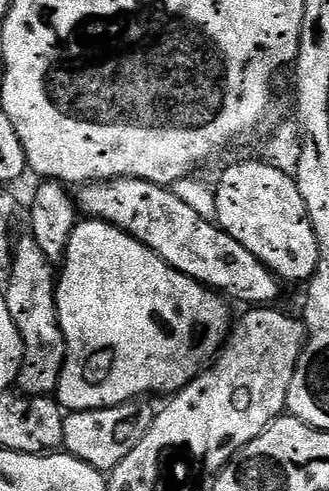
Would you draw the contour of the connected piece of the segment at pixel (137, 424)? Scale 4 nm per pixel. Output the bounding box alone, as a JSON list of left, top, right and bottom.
[61,399,157,471]

